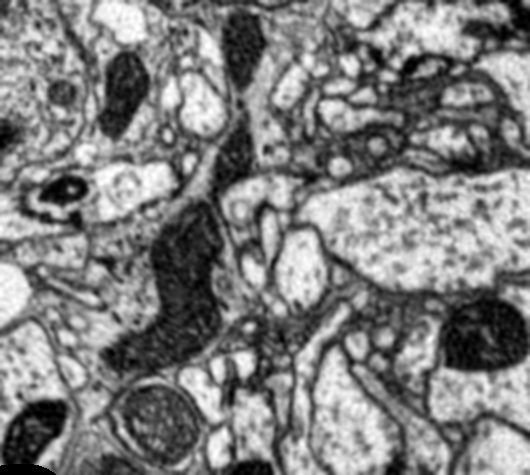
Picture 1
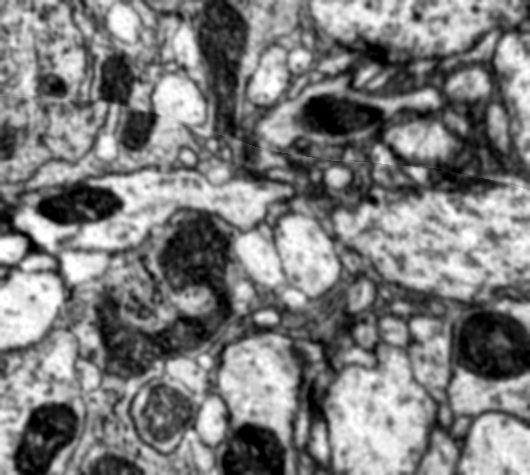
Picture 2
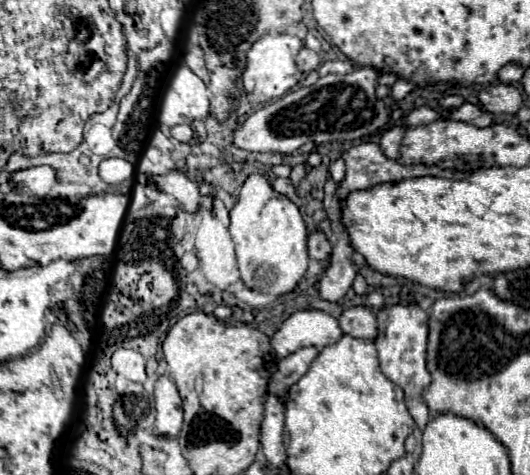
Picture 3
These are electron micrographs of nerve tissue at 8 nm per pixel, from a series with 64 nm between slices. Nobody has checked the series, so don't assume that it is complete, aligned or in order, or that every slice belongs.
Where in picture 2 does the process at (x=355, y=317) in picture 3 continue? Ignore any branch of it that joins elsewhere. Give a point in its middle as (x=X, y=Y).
(x=395, y=331)

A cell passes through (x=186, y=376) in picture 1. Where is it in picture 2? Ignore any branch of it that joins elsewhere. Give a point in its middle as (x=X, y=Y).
(x=182, y=369)

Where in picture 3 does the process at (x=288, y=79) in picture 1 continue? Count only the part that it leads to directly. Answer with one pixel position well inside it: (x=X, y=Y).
(x=271, y=76)

